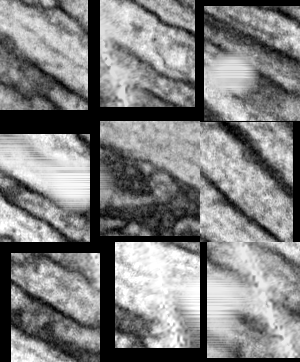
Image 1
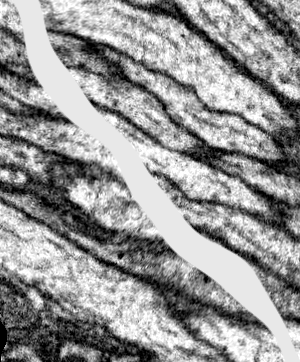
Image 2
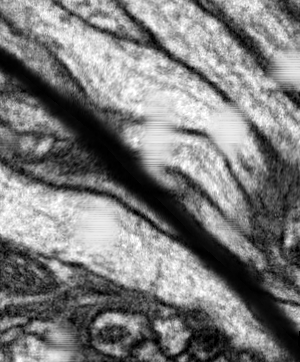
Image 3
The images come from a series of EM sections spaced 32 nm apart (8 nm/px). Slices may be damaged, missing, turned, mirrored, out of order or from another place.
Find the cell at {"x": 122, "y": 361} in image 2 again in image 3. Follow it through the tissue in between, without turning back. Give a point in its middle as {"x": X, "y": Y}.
{"x": 174, "y": 336}

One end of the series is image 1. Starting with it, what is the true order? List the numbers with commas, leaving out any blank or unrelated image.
1, 3, 2

